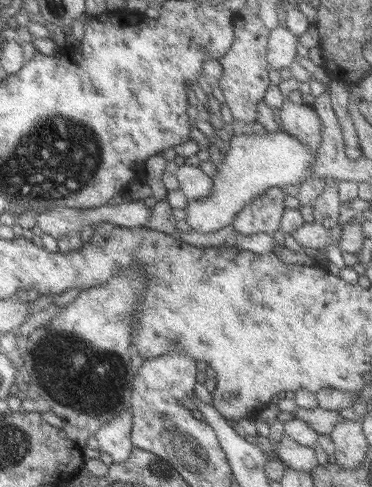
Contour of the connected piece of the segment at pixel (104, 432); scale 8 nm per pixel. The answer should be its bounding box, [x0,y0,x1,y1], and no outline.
[96,411,134,463]

